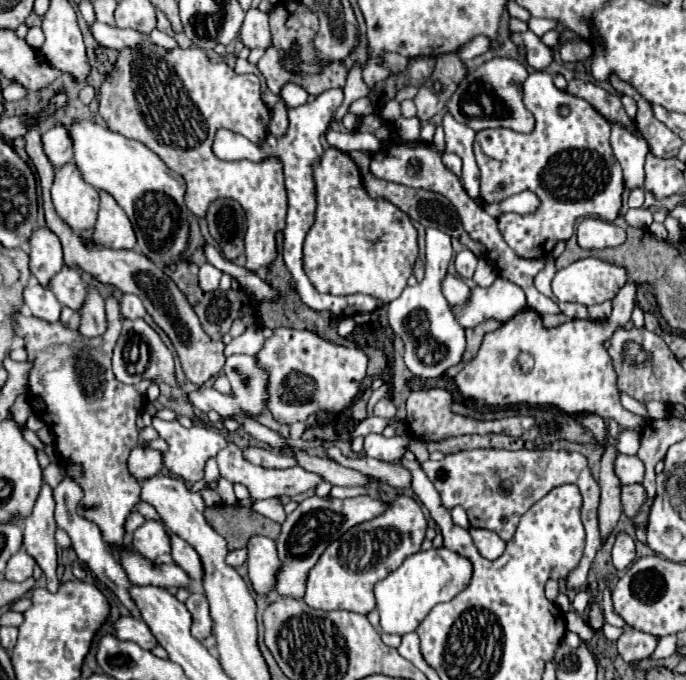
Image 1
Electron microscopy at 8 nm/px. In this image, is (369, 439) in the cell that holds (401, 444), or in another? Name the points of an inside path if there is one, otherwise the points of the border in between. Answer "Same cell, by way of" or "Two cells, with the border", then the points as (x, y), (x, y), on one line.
Same cell, by way of (385, 445)

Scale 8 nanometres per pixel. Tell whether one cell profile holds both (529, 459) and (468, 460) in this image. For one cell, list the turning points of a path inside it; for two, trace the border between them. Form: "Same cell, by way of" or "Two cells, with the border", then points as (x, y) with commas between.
Same cell, by way of (466, 465)

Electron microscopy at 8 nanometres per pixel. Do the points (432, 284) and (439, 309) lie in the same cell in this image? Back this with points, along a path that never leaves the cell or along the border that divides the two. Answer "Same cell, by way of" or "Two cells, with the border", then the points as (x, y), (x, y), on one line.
Same cell, by way of (433, 297)

